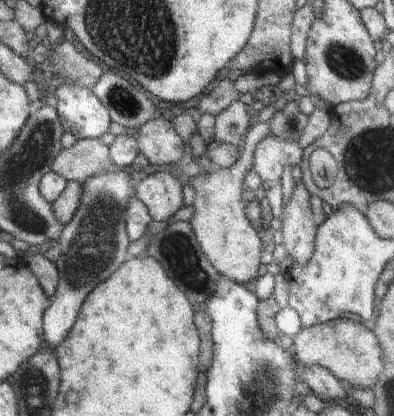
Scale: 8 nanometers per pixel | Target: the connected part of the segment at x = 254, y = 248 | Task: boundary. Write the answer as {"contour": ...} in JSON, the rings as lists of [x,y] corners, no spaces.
{"contour":[[[255,123],[253,128],[249,127],[245,136],[245,144],[241,147],[238,161],[228,169],[219,169],[207,172],[207,174],[197,175],[191,178],[190,185],[194,188],[195,198],[193,206],[195,214],[189,224],[192,226],[197,242],[209,259],[209,262],[214,266],[214,269],[221,277],[234,283],[247,286],[247,282],[251,282],[259,276],[257,268],[259,268],[259,256],[261,256],[261,240],[255,232],[255,227],[249,224],[250,220],[245,218],[243,212],[243,202],[241,202],[241,182],[245,178],[246,173],[252,168],[254,157],[254,144],[261,142],[264,138],[270,135],[271,129],[269,123]]]}

